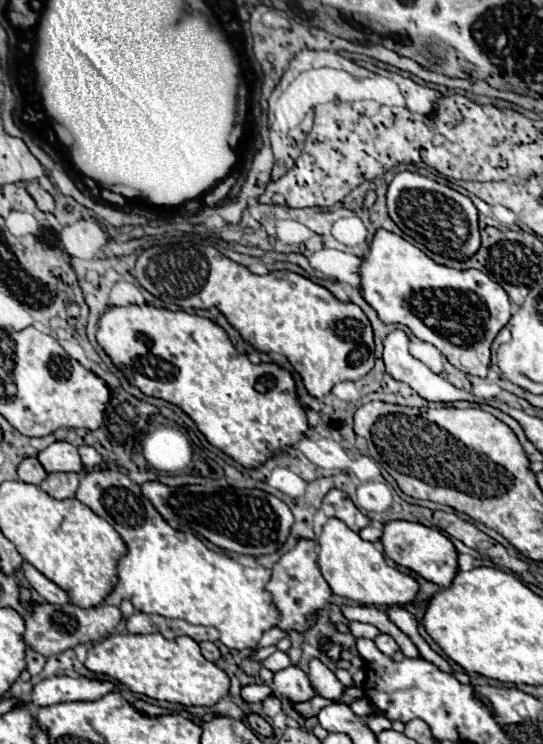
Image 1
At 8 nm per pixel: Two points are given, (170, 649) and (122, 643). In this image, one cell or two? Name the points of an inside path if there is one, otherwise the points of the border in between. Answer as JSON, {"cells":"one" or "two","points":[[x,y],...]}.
{"cells":"one","points":[[158,649],[132,641]]}

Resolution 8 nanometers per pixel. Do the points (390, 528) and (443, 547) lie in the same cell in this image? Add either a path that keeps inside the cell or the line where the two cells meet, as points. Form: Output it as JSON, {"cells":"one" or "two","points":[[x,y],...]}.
{"cells":"one","points":[[418,540]]}

